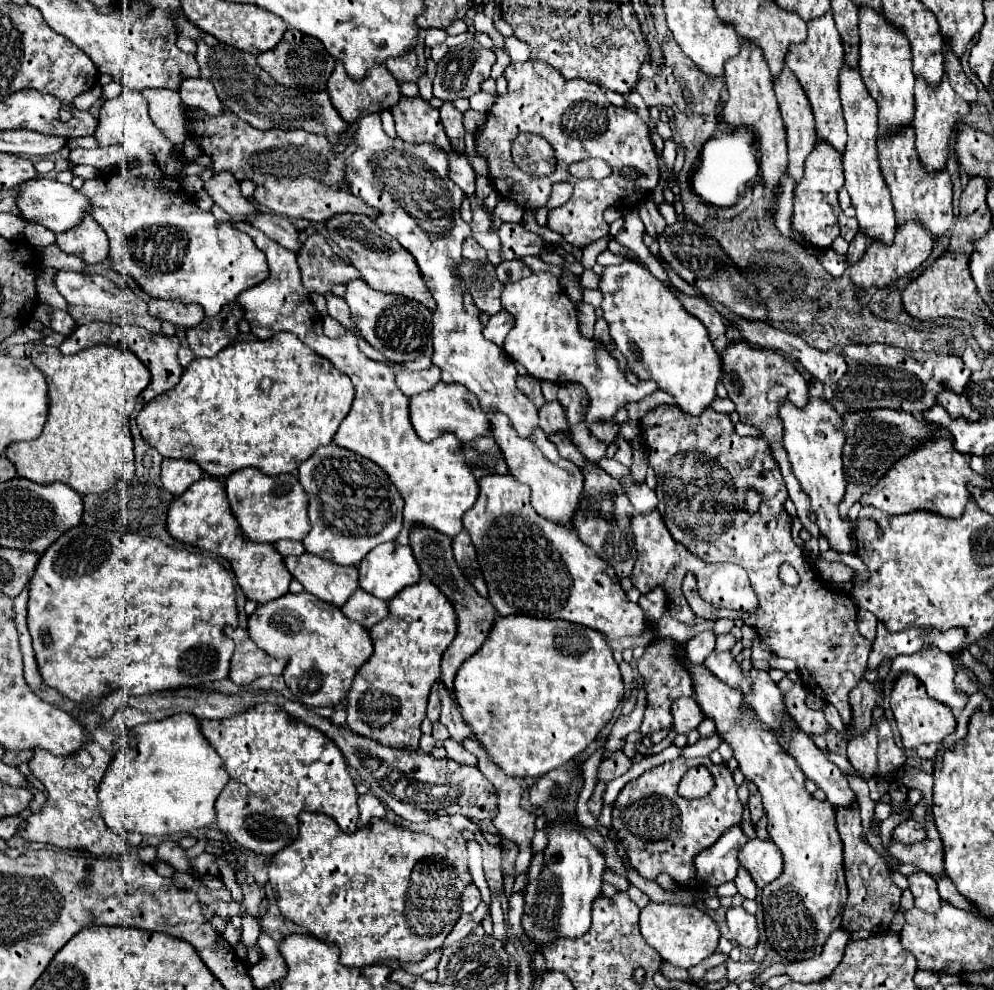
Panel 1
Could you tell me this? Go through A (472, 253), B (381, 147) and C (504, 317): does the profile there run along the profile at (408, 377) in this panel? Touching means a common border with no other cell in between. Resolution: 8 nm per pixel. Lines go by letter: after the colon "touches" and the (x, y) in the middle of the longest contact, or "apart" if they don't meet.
A: apart
B: touches (440, 370)
C: apart

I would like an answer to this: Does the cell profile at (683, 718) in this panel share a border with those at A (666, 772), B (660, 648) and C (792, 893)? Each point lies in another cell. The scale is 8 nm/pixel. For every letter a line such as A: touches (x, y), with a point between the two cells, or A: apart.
A: apart
B: touches (671, 707)
C: touches (698, 705)

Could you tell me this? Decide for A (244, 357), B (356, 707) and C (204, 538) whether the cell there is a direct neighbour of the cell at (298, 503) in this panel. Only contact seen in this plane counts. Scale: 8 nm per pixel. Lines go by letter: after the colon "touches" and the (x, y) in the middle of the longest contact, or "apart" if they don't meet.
A: touches (261, 472)
B: apart
C: touches (238, 522)

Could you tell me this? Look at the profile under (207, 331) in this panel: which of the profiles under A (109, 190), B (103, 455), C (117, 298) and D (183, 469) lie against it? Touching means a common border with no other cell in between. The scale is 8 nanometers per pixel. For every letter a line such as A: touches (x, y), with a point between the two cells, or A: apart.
A: touches (220, 310)
B: apart
C: apart
D: apart

